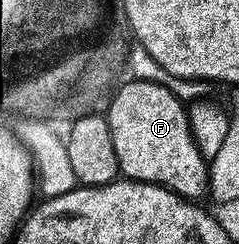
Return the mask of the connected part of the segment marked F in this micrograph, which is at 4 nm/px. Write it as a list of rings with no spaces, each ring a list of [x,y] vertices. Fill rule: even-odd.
[[[149,78],[120,83],[105,113],[117,150],[119,171],[126,179],[160,184],[195,202],[208,191],[208,161],[191,132],[188,105],[163,84]]]

